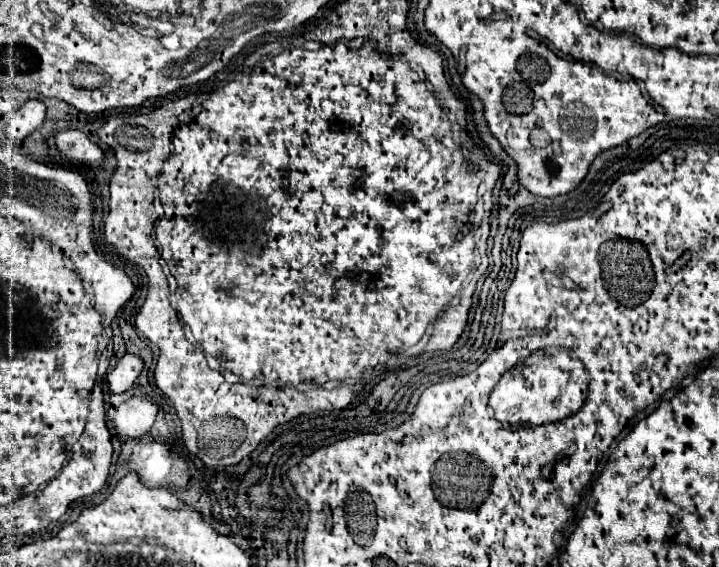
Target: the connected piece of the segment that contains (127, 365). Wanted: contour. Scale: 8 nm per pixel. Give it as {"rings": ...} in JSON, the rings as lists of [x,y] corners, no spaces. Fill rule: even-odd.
{"rings":[[[126,353],[106,377],[110,391],[112,393],[128,391],[134,385],[134,381],[138,379],[138,375],[142,373],[142,369],[144,369],[144,361],[138,355]]]}

